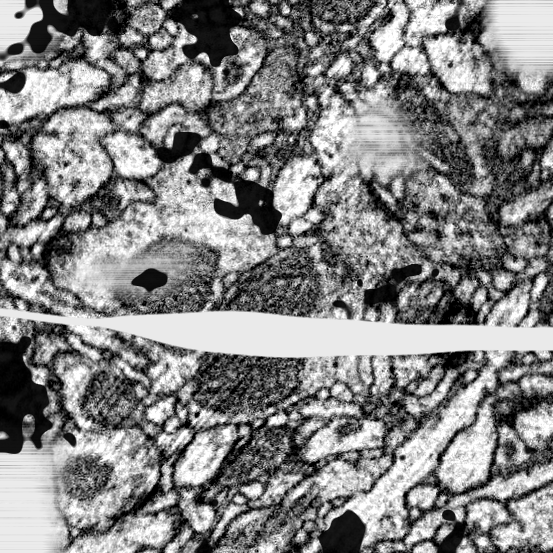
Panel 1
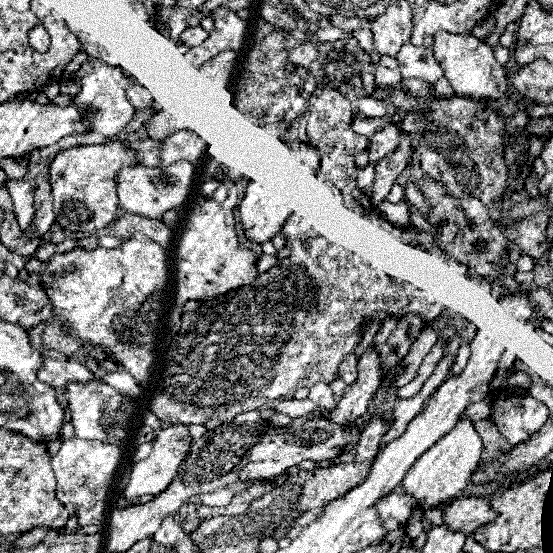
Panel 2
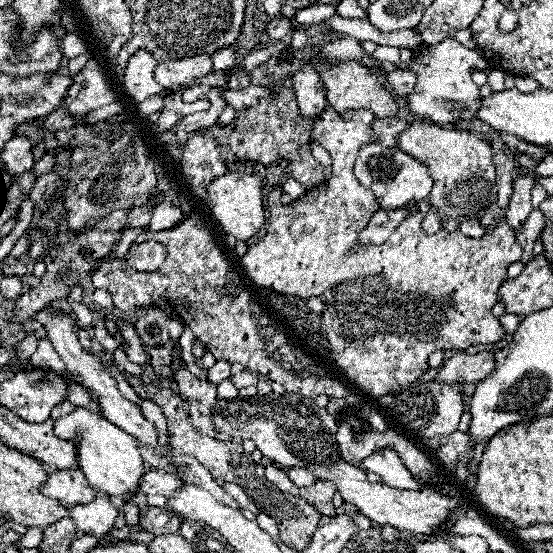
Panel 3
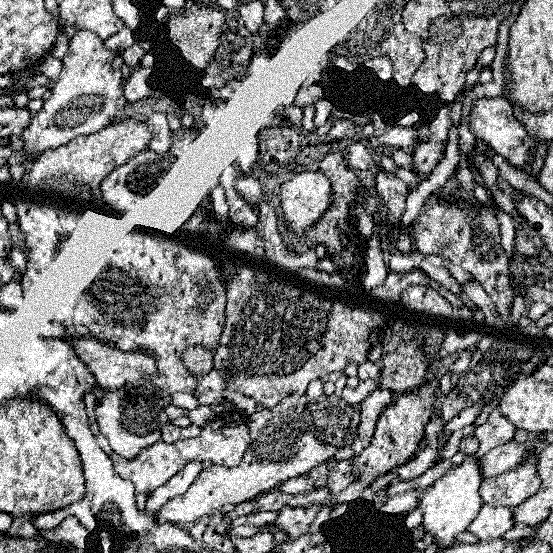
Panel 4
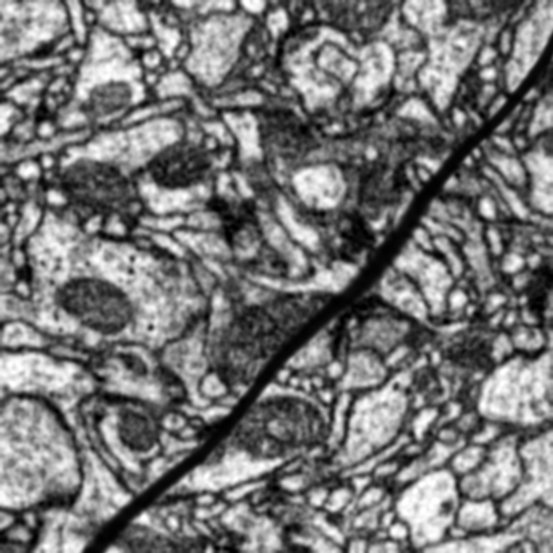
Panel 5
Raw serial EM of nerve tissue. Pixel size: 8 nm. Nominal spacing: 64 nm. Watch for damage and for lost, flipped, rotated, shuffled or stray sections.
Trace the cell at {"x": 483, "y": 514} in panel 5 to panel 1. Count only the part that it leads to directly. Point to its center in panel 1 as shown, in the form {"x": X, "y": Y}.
{"x": 465, "y": 552}

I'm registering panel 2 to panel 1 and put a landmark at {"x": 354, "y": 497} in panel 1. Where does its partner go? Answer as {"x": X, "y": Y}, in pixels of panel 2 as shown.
{"x": 328, "y": 507}

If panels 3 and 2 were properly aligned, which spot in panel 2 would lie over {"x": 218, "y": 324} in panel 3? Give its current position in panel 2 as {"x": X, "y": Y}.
{"x": 325, "y": 347}

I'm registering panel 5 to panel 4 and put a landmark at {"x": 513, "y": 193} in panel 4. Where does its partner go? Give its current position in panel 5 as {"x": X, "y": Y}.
{"x": 492, "y": 155}

